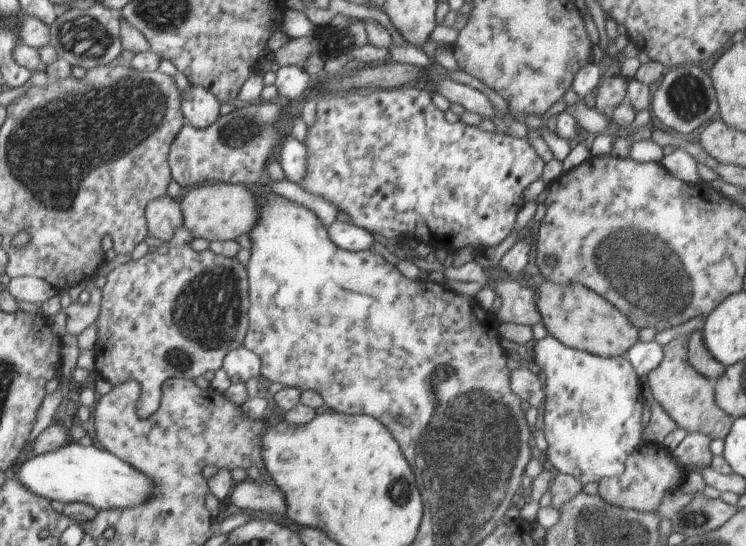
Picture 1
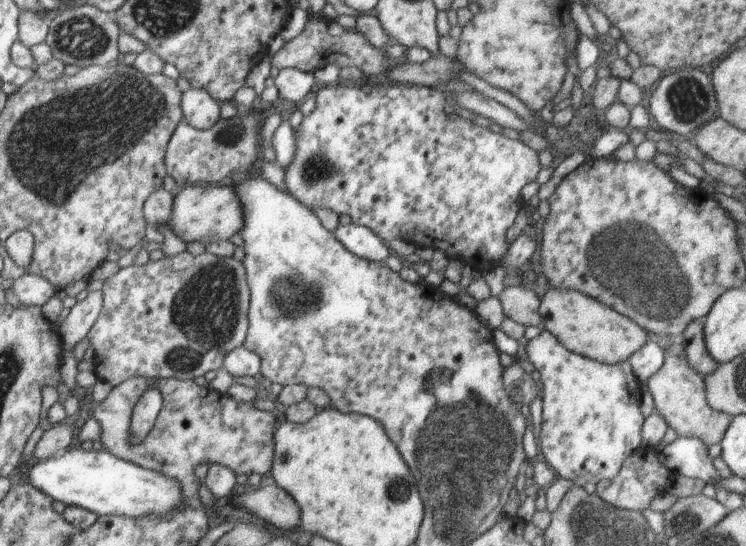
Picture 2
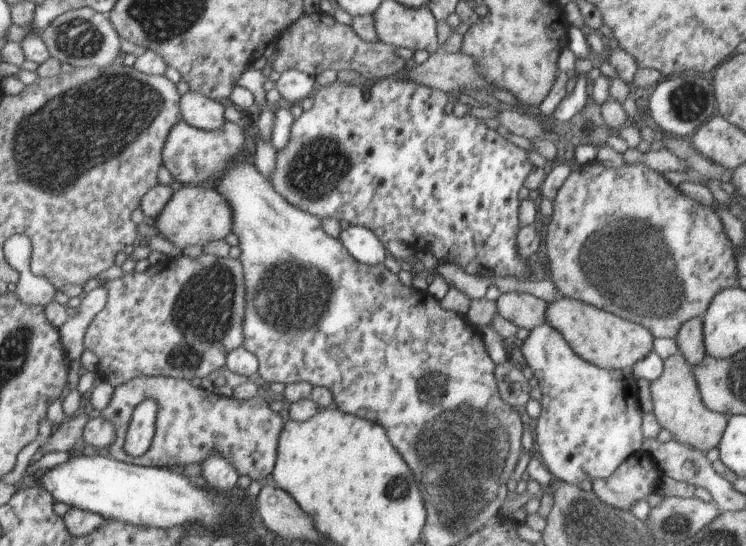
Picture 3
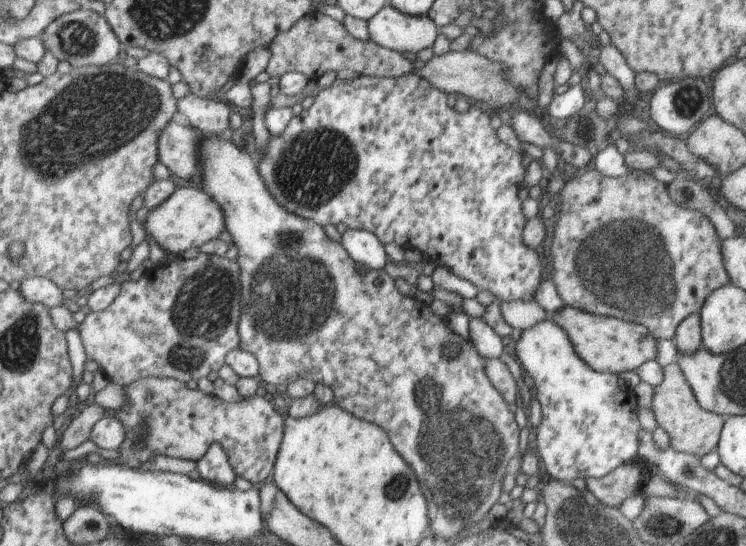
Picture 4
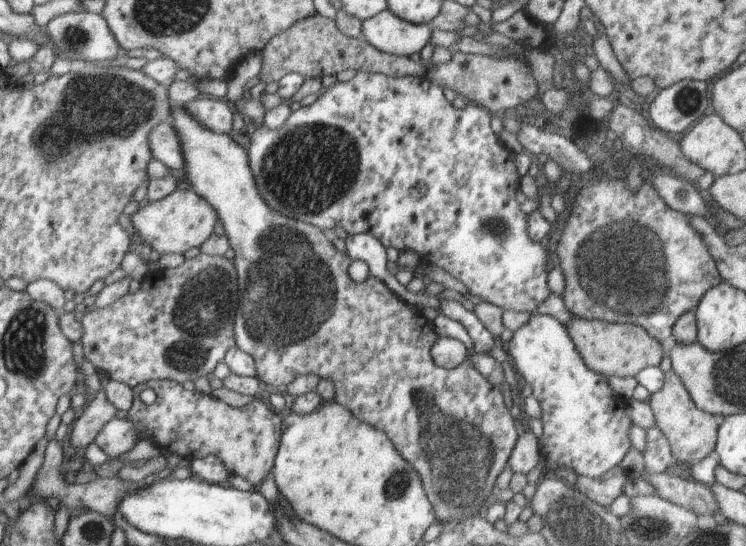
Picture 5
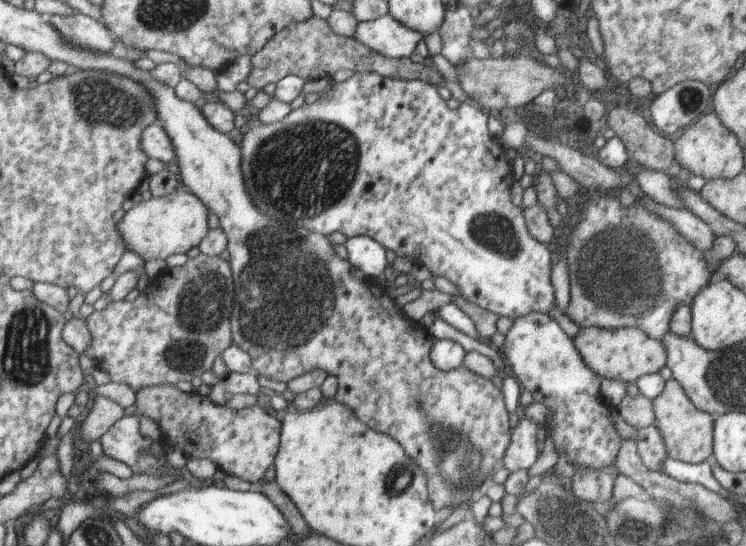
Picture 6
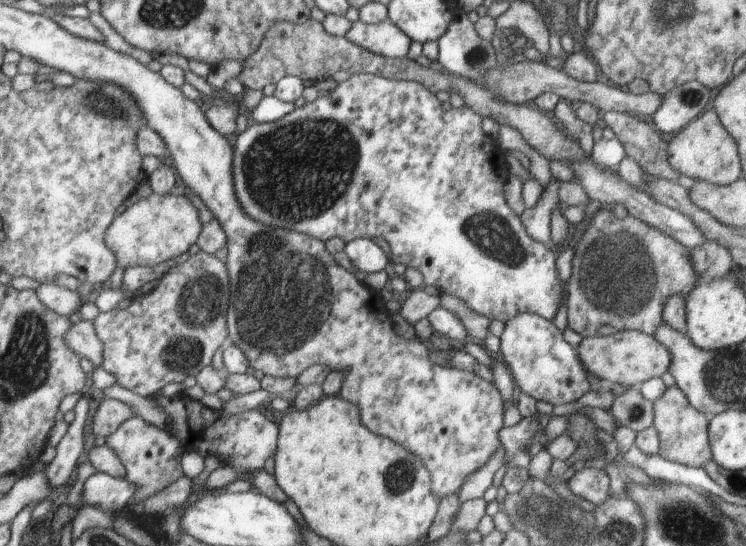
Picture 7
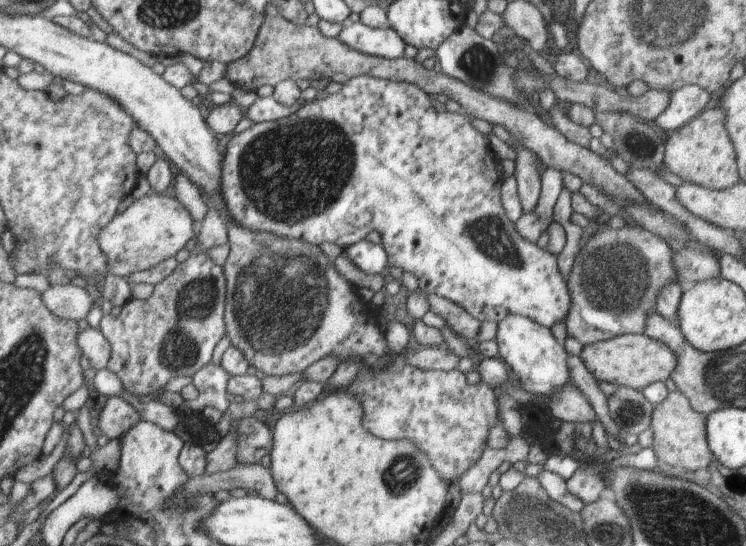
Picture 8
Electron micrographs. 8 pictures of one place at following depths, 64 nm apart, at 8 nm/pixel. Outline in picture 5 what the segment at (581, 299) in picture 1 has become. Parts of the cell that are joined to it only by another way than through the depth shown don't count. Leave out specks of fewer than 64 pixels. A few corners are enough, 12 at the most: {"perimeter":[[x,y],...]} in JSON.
{"perimeter":[[572,317],[566,326],[587,367],[632,376],[662,362],[645,328]]}

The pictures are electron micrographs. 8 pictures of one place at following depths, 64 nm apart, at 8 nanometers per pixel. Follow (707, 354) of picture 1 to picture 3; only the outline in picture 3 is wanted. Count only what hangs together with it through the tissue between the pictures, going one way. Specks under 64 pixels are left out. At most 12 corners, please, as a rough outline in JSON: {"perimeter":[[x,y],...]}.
{"perimeter":[[703,317],[688,320],[676,338],[678,350],[690,366],[707,353]]}

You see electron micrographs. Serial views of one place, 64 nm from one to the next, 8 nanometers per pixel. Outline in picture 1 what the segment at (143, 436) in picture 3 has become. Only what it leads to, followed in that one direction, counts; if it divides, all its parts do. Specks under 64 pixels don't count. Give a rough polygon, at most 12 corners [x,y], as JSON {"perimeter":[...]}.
{"perimeter":[[190,244],[106,276],[99,378],[168,379],[223,366],[248,332],[236,258]]}

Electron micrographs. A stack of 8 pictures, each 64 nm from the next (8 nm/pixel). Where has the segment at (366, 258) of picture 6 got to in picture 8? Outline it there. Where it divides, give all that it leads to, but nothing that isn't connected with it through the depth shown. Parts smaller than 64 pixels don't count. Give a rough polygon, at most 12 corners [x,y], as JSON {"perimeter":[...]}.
{"perimeter":[[362,239],[345,248],[366,274],[383,272],[384,247]]}

